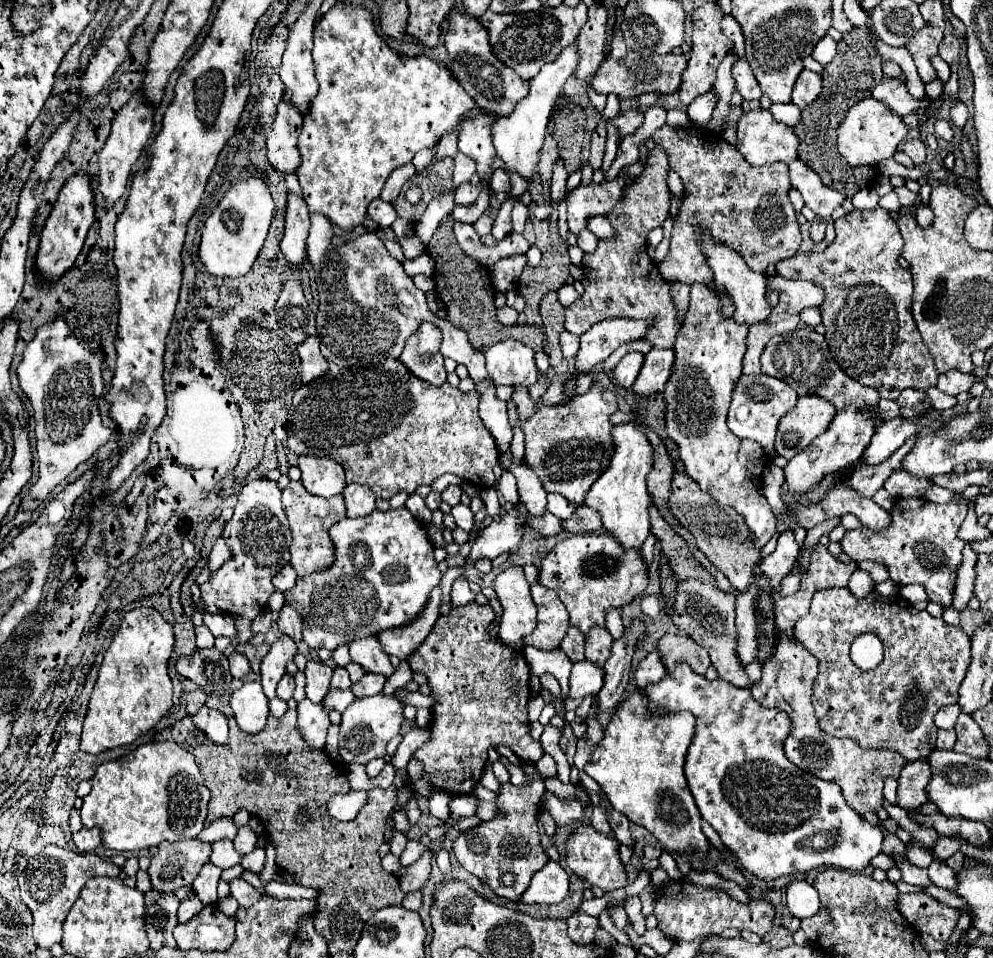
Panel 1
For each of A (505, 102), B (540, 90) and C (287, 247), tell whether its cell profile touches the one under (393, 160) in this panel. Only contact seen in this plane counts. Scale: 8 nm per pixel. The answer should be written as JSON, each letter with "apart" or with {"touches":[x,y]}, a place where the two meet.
{"A":{"touches":[463,88]},"B":{"touches":[492,136]},"C":{"touches":[306,204]}}

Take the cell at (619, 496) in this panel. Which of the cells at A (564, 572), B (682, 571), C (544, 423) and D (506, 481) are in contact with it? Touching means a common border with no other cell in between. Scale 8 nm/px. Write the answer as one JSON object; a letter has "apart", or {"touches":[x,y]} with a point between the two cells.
{"A":{"touches":[621,546]},"B":{"touches":[648,518]},"C":{"touches":[606,469]},"D":"apart"}

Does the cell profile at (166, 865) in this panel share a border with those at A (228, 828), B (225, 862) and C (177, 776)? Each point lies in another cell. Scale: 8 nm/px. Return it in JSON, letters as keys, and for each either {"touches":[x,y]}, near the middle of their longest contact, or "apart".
{"A":{"touches":[203,841]},"B":{"touches":[209,852]},"C":{"touches":[176,841]}}

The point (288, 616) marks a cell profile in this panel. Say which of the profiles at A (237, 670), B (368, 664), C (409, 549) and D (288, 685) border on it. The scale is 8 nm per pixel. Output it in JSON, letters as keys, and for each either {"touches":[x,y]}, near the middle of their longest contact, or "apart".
{"A":"apart","B":"apart","C":{"touches":[300,617]},"D":"apart"}

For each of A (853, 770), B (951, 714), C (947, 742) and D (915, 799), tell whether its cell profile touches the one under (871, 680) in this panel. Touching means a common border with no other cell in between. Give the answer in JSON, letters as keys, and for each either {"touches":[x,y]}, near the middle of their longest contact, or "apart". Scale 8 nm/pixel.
{"A":{"touches":[816,717]},"B":{"touches":[936,713]},"C":{"touches":[935,738]},"D":{"touches":[915,761]}}

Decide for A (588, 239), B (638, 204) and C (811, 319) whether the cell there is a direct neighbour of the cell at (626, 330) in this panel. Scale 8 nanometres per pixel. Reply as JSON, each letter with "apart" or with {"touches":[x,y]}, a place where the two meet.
{"A":"apart","B":{"touches":[620,317]},"C":"apart"}

